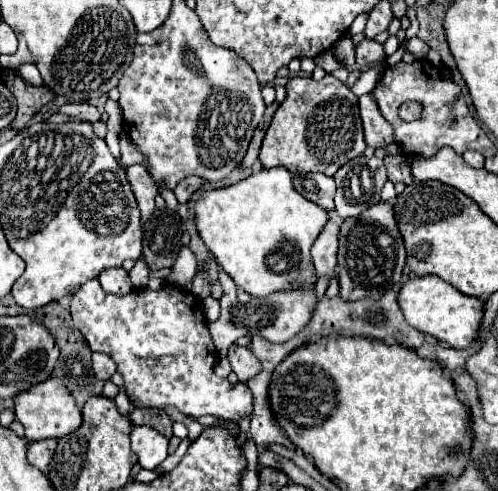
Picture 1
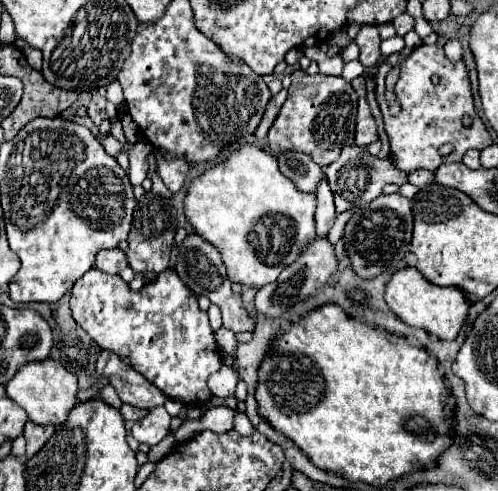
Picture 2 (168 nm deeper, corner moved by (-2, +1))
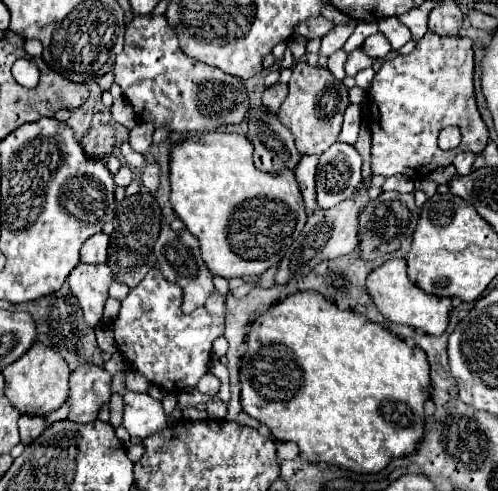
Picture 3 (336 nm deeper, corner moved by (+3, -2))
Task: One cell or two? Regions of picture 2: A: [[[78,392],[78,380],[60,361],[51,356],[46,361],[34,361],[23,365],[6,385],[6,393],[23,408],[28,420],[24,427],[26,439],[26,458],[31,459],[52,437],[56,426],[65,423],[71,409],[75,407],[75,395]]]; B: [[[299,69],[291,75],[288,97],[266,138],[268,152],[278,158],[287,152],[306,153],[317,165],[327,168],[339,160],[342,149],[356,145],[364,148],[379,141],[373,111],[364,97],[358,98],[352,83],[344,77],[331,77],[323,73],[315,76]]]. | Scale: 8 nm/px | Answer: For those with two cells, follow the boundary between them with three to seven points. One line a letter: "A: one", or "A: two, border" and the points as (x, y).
A: two, border (28, 420), (37, 424), (51, 424), (55, 426)
B: two, border (358, 98), (354, 130), (354, 141), (356, 143)

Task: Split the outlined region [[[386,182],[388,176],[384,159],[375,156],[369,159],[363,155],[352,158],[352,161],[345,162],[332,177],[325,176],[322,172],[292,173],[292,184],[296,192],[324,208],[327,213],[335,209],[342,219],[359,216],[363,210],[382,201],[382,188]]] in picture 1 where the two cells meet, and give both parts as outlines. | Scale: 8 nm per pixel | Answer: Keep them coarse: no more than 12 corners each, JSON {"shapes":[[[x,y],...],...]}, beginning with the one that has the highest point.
{"shapes":[[[363,155],[332,177],[342,219],[382,201],[384,159]],[[322,172],[292,173],[296,192],[334,210],[336,184]]]}

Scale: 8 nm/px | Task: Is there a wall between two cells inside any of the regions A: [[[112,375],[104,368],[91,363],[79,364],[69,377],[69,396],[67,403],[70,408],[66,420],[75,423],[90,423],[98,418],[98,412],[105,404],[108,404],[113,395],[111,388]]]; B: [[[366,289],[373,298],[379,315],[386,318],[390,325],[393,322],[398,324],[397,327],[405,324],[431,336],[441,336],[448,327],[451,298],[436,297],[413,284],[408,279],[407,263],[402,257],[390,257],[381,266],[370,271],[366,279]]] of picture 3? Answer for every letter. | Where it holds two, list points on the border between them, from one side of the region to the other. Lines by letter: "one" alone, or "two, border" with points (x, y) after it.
A: one
B: one

